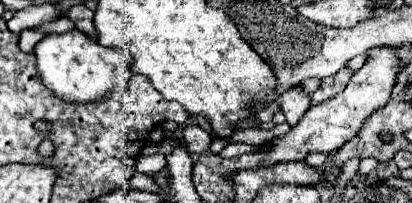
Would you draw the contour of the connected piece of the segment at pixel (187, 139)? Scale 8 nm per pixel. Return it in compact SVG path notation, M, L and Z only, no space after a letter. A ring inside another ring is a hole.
M190 123L184 127L182 131L182 137L184 137L184 145L190 153L198 153L198 155L204 155L208 153L210 149L210 143L212 143L212 135L208 131L204 131L200 125L196 123Z

